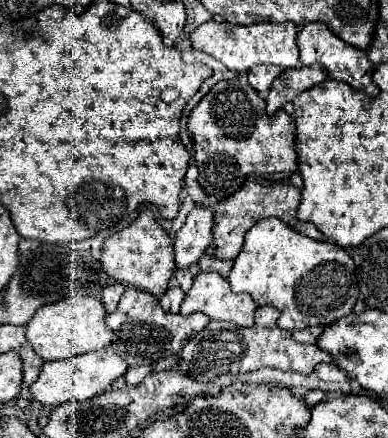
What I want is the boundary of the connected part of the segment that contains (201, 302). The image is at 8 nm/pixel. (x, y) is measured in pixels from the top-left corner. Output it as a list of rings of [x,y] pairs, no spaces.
[[[200,272],[186,292],[180,314],[204,312],[214,320],[230,320],[238,326],[254,326],[256,304],[250,294],[234,294],[218,272]]]

